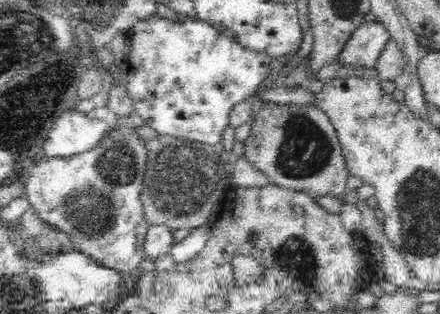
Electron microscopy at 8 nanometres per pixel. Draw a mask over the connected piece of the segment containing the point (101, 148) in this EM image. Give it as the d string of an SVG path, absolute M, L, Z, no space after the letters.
M136 110L128 115L120 115L116 127L104 133L97 147L67 158L42 159L32 166L30 174L24 179L32 209L42 222L68 236L68 251L83 253L94 263L118 273L139 269L145 255L145 237L151 226L146 219L141 198L152 141L147 141L138 133L138 129L144 125L147 125L146 121Z

